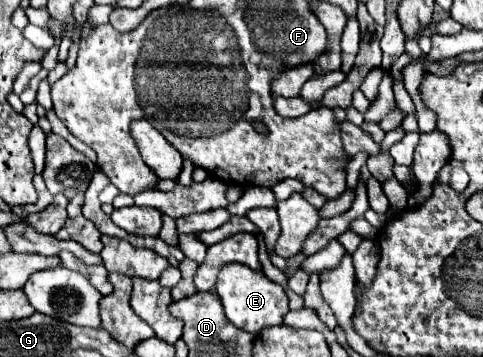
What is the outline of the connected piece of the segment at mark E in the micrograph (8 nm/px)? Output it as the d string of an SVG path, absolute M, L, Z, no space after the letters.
M227 264L221 268L215 284L215 292L221 296L225 316L241 330L247 330L251 334L261 332L261 328L271 324L281 324L285 312L289 312L289 298L285 290L271 282L263 272L253 272L251 268L245 268L245 264Z

